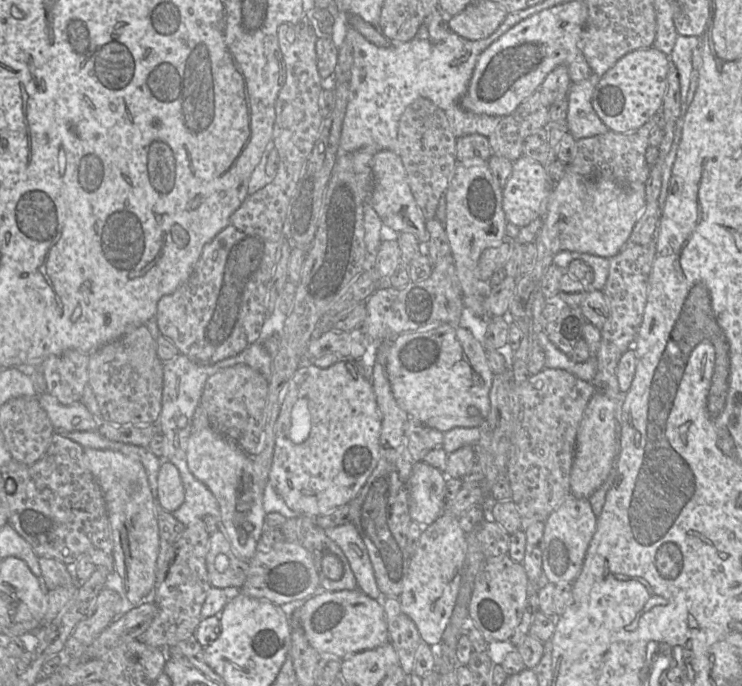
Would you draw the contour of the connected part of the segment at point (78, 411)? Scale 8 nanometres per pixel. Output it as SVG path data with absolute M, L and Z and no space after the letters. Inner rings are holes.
M48 393L38 394L37 398L41 407L46 411L55 433L97 430L102 421L95 418L82 401L63 405Z

